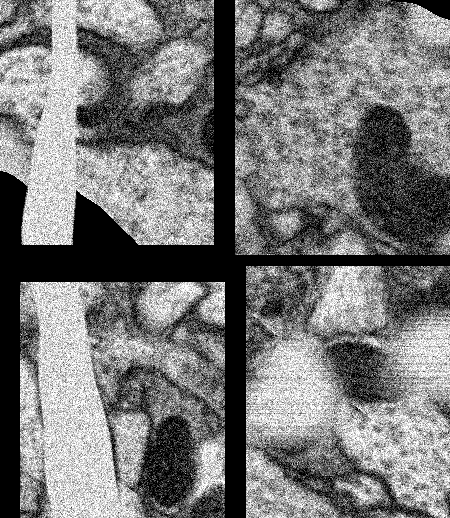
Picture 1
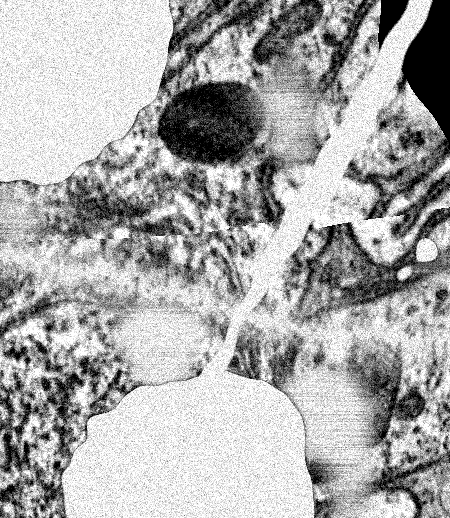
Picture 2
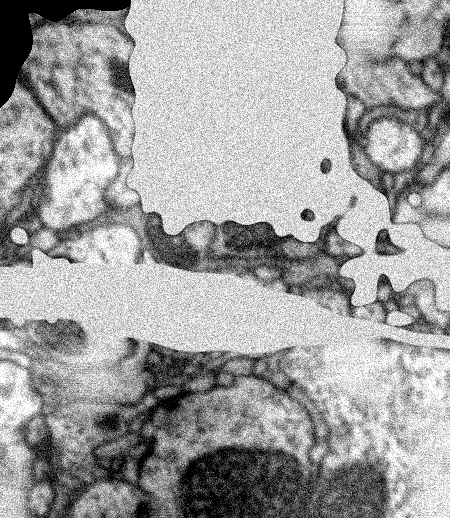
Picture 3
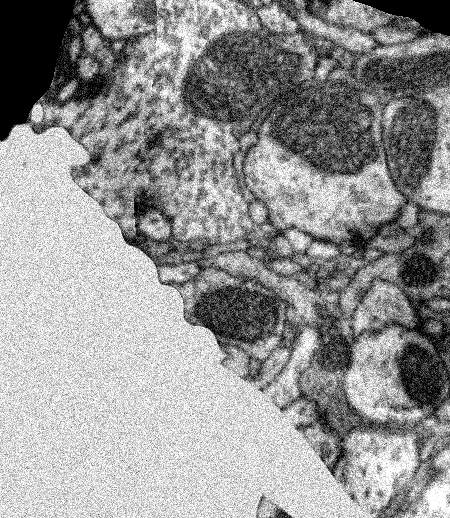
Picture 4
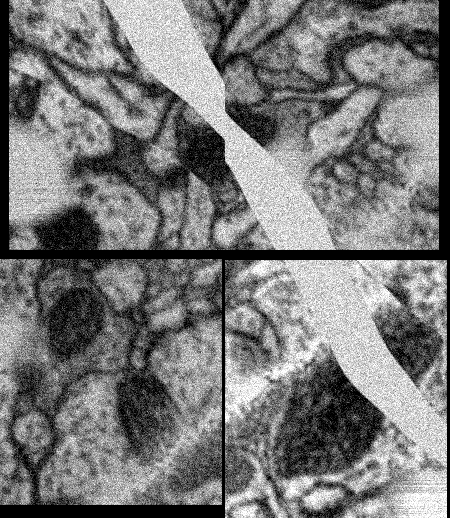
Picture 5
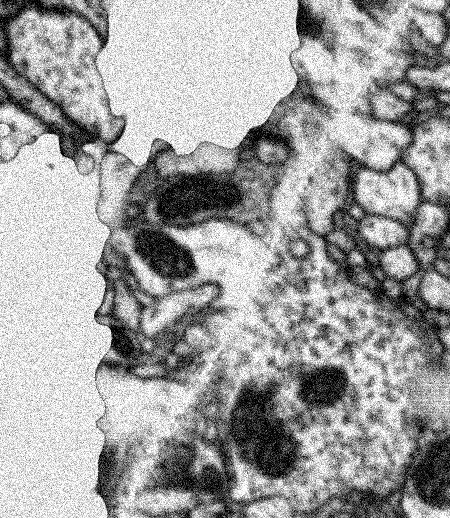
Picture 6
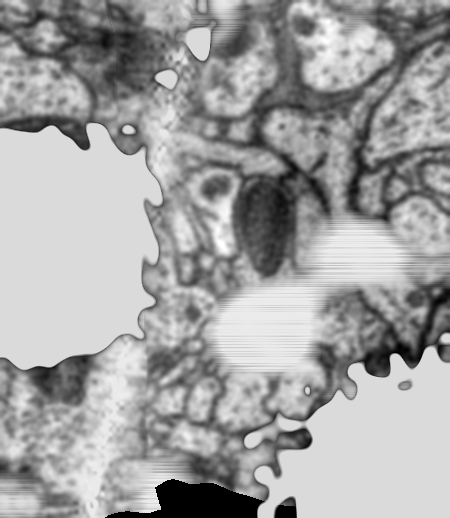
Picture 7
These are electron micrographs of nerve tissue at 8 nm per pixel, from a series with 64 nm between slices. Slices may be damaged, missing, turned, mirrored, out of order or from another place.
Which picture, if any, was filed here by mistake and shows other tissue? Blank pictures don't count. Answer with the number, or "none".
2

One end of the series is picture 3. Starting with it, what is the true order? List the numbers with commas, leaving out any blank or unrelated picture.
3, 4, 5, 7, 1, 6

